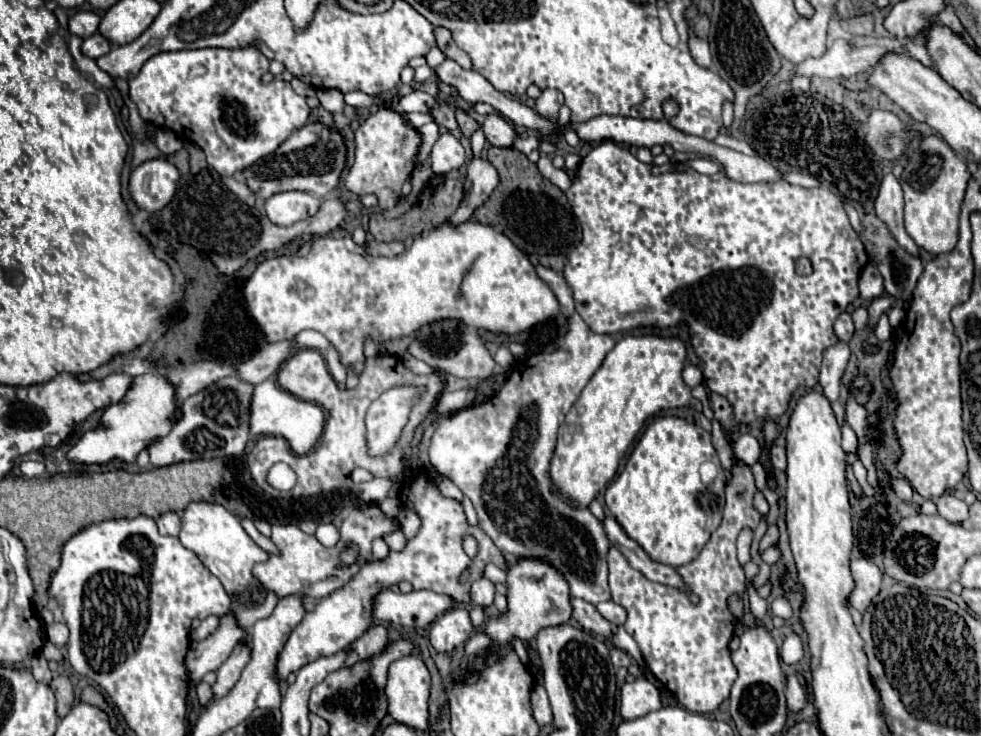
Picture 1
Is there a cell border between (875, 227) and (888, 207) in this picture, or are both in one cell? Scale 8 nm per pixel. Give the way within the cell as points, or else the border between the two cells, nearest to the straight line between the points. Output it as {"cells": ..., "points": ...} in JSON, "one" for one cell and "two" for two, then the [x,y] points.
{"cells":"two","points":[[873,210],[877,213],[878,217],[881,217],[881,220],[885,221],[885,224],[889,225],[889,230],[891,230],[893,236]]}

